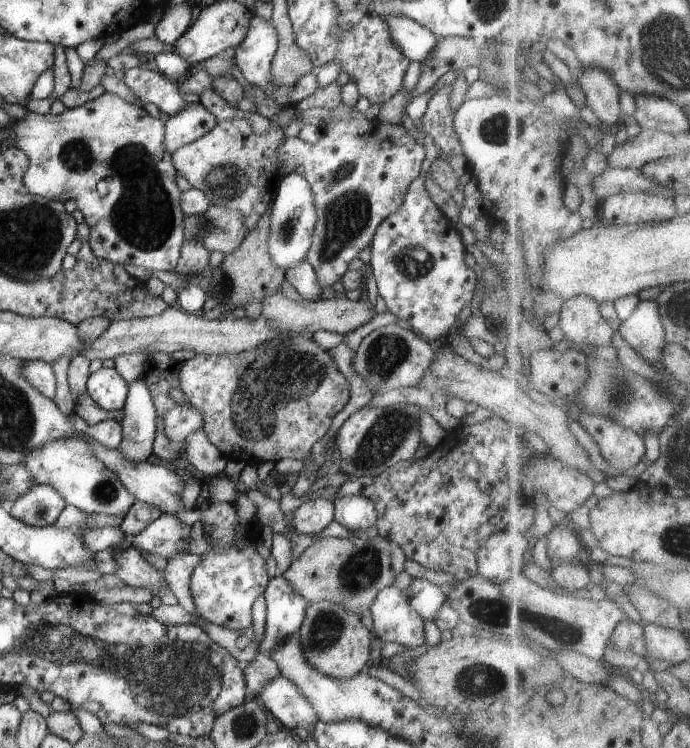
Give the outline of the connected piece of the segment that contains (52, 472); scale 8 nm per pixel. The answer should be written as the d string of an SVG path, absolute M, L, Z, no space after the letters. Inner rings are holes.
M58 438L34 452L28 452L28 458L22 462L24 468L32 474L38 485L50 486L64 496L66 505L74 505L86 513L100 513L110 516L125 516L137 506L137 501L119 480L118 476L96 459L86 442L74 438Z

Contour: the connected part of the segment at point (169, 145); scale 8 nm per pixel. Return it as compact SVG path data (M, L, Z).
M193 100L186 108L168 118L164 125L164 146L172 154L183 145L205 136L218 122L216 116L210 114L204 105Z

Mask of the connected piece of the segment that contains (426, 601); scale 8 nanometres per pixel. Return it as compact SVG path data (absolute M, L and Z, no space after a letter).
M414 579L402 594L410 600L410 608L420 614L425 622L435 620L442 602L445 602L440 586L423 579Z

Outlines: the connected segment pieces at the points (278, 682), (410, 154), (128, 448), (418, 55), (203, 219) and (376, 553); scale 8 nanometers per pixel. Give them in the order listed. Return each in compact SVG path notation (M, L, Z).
M278 676L268 682L256 696L260 696L268 713L291 732L296 728L308 729L318 724L316 710L292 680Z
M353 109L348 118L333 120L324 128L324 135L316 144L307 144L298 137L288 138L280 148L280 172L287 174L297 166L304 168L303 175L313 191L317 222L312 232L312 245L305 260L316 270L318 282L324 289L334 285L348 272L350 263L359 258L360 252L370 247L378 226L390 214L402 208L408 186L420 177L426 150L418 144L403 126L368 120L365 114Z
M142 375L130 382L122 411L124 418L119 424L123 429L123 438L117 450L122 450L122 454L130 458L130 462L147 462L153 453L157 411L150 388Z
M382 16L394 44L411 62L422 64L436 48L438 37L406 16Z
M211 205L204 214L185 216L182 226L185 238L202 242L210 253L230 254L247 236L242 212L215 205Z
M379 535L376 538L360 538L360 536L352 536L352 538L321 538L317 536L314 539L314 544L308 546L290 564L290 568L285 569L282 577L290 582L290 586L294 589L294 592L302 596L308 604L336 602L342 608L346 608L352 614L359 616L360 612L371 610L377 595L384 588L393 585L397 575L403 572L407 561L406 554L404 554L402 548L398 547L398 544L390 542L390 540L384 540Z

